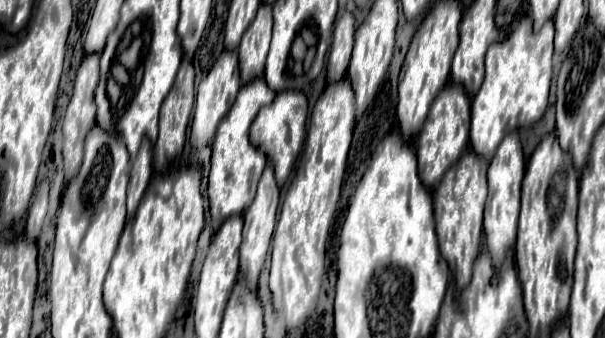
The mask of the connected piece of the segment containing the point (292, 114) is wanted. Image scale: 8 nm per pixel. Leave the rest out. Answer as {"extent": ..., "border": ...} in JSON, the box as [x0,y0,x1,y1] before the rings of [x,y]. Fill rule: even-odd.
{"extent":[251,89,307,185],"border":[[[287,89],[287,93],[277,93],[273,103],[263,107],[253,121],[251,141],[261,151],[265,151],[267,157],[273,159],[275,177],[279,185],[287,181],[287,177],[293,171],[295,159],[301,153],[301,147],[305,141],[305,121],[307,121],[307,97],[301,91],[293,91],[293,89]]]}

